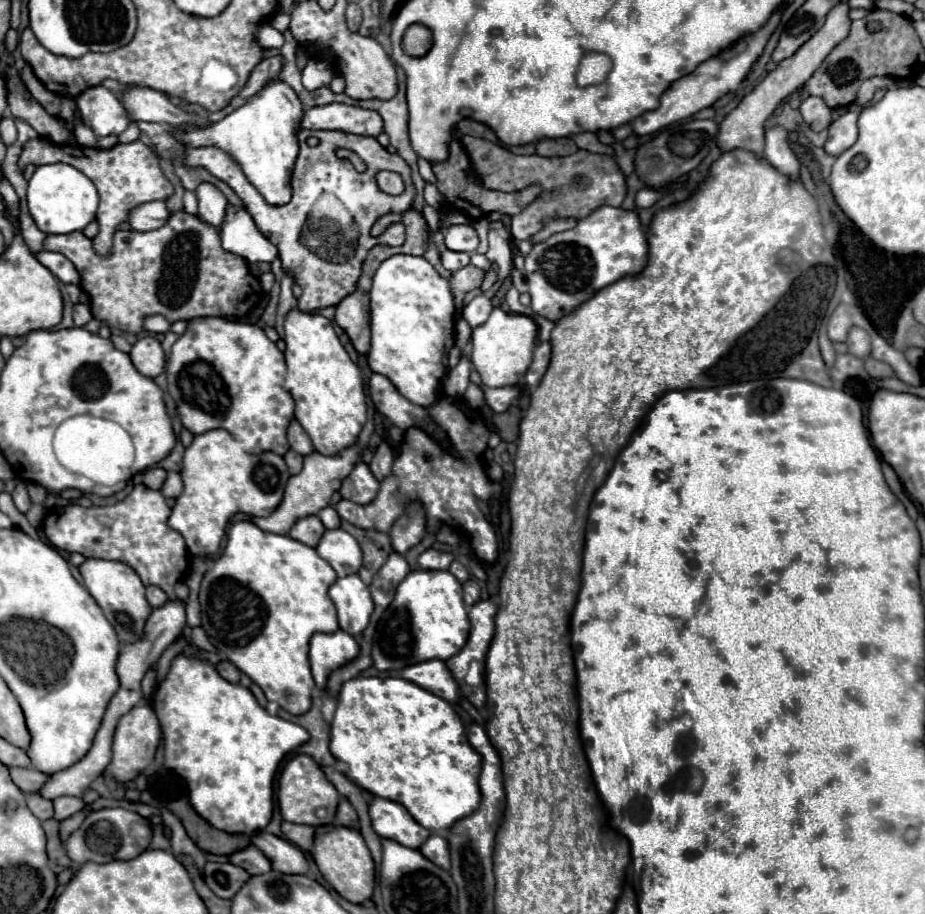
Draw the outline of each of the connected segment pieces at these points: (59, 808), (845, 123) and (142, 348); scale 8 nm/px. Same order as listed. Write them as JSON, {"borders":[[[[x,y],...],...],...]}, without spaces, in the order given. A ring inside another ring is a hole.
{"borders":[[[[61,796],[61,798],[55,798],[53,800],[53,808],[55,808],[55,820],[63,822],[67,820],[69,816],[81,812],[85,808],[85,802],[81,798],[73,798],[73,796]]],[[[847,112],[841,118],[837,118],[831,126],[829,126],[829,140],[825,144],[825,152],[839,156],[841,152],[845,152],[847,148],[851,148],[851,144],[855,144],[859,134],[857,128],[857,112]]],[[[153,335],[145,336],[133,346],[129,352],[133,366],[147,378],[155,378],[163,372],[165,368],[165,354],[159,344],[159,340]]]]}

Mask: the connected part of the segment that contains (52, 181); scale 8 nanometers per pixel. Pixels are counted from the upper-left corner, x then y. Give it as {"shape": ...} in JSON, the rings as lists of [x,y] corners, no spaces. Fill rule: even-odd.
{"shape":[[[47,164],[39,166],[27,188],[27,206],[29,214],[35,220],[37,228],[45,234],[71,234],[83,232],[89,222],[95,220],[99,196],[93,182],[69,164]]]}

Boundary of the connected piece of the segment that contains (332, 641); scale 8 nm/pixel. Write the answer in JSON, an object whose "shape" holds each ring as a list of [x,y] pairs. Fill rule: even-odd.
{"shape":[[[343,630],[331,634],[313,634],[309,644],[309,662],[317,688],[325,690],[327,676],[343,664],[351,662],[357,654],[357,640]]]}

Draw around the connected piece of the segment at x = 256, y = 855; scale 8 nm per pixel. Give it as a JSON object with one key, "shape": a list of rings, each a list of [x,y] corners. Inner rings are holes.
{"shape":[[[253,844],[247,846],[245,850],[239,850],[239,852],[231,854],[229,860],[231,860],[231,864],[241,866],[249,874],[265,874],[265,872],[271,872],[271,862]]]}

